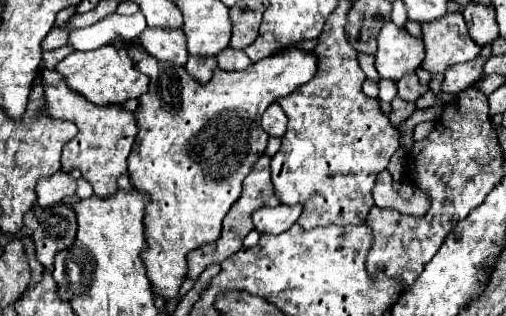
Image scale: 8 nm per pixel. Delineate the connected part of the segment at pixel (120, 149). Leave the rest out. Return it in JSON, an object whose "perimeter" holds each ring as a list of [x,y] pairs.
{"perimeter":[[[44,69],[42,85],[44,85],[44,97],[46,97],[46,111],[50,111],[50,115],[56,119],[68,119],[78,125],[78,135],[70,143],[66,143],[62,151],[62,171],[80,169],[82,177],[92,183],[94,195],[100,199],[114,195],[118,191],[116,181],[120,175],[126,173],[126,159],[138,135],[136,115],[124,109],[122,105],[98,107],[86,101],[82,95],[74,93],[66,85],[66,79],[58,71]]]}

